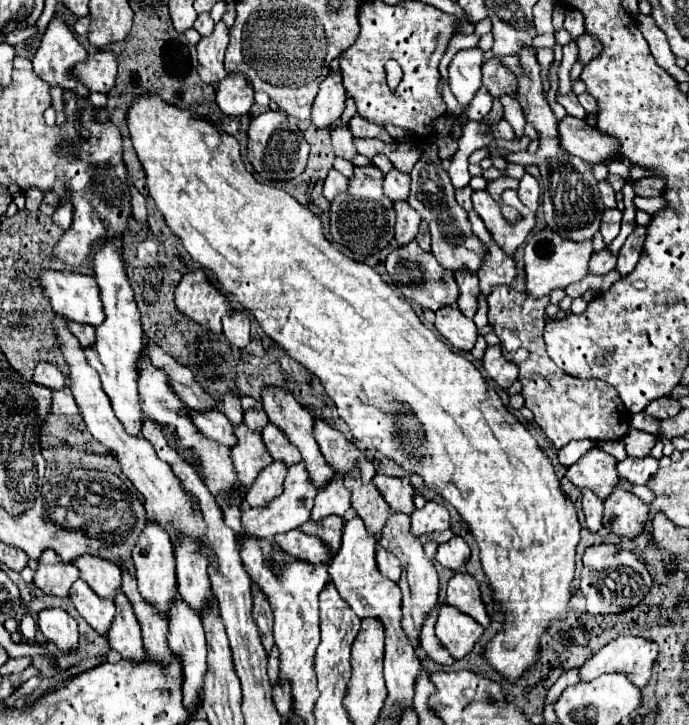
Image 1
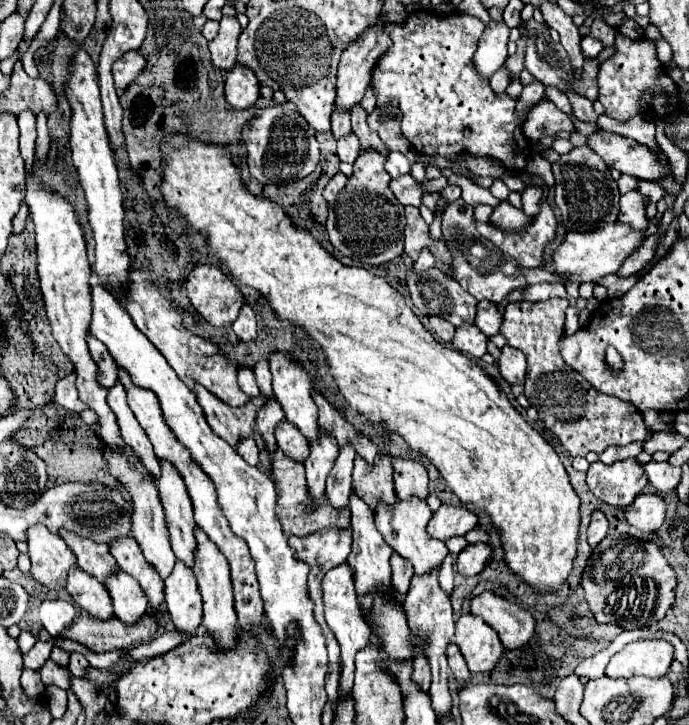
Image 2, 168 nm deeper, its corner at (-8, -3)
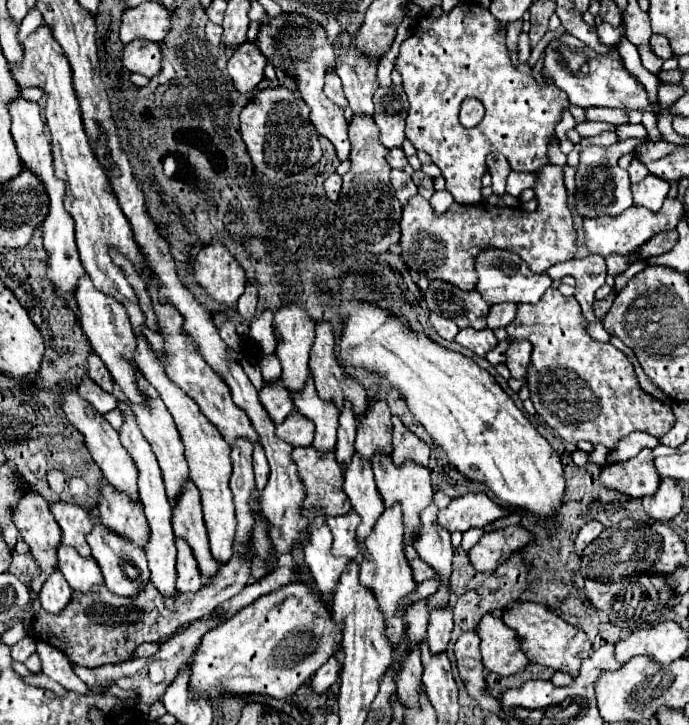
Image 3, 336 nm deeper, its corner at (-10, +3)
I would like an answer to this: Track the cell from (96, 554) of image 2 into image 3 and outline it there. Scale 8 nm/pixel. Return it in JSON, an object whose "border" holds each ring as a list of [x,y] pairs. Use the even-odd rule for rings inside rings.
{"border":[[[56,502],[50,504],[50,510],[56,518],[56,522],[62,528],[62,544],[74,546],[80,556],[92,556],[90,546],[86,542],[86,534],[94,528],[94,518],[86,508],[80,508],[76,504],[64,504]]]}

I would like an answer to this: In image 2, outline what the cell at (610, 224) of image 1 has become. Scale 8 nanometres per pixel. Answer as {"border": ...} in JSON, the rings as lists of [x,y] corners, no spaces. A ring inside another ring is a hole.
{"border":[[[626,192],[620,198],[618,222],[630,224],[636,230],[646,230],[650,224],[646,216],[646,196],[640,192]]]}

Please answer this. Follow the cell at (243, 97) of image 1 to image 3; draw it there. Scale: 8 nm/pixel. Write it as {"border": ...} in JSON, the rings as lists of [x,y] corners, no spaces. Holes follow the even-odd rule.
{"border":[[[244,42],[238,46],[228,60],[228,72],[234,80],[234,88],[240,94],[252,92],[264,78],[266,58],[256,50],[252,42]]]}

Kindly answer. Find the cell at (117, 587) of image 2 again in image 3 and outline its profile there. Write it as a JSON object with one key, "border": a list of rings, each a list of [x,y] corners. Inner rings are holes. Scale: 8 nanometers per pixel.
{"border":[[[96,522],[96,530],[92,530],[92,534],[88,534],[88,544],[92,548],[92,556],[96,558],[98,566],[102,568],[104,582],[110,592],[114,592],[118,596],[136,598],[142,592],[142,588],[150,582],[150,570],[148,570],[144,550],[136,550],[136,546],[132,546],[130,542],[124,542],[124,538],[116,538],[116,534],[112,534],[110,530],[104,530],[104,526],[100,526],[100,522]]]}

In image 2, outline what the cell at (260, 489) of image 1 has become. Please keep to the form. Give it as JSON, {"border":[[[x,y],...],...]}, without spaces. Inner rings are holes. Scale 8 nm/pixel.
{"border":[[[280,456],[272,462],[272,480],[278,490],[278,504],[276,504],[276,514],[282,522],[282,528],[286,534],[294,536],[306,536],[312,532],[318,532],[320,528],[326,526],[338,526],[338,528],[348,528],[350,526],[350,510],[348,508],[334,508],[326,496],[320,496],[318,502],[310,498],[310,492],[306,492],[306,474],[304,474],[304,464],[290,460],[286,456]]]}

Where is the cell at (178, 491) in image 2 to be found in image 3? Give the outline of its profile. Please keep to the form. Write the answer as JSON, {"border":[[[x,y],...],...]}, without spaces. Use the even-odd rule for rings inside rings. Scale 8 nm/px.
{"border":[[[140,376],[140,388],[144,390],[144,394],[148,394],[148,398],[152,400],[148,406],[132,406],[134,408],[134,414],[136,414],[136,420],[138,420],[138,426],[144,434],[144,438],[150,442],[152,446],[152,452],[156,454],[158,458],[158,464],[162,468],[162,474],[164,474],[164,486],[166,486],[166,492],[168,492],[168,500],[172,506],[178,504],[178,498],[184,490],[184,484],[190,480],[190,472],[188,472],[188,462],[186,462],[186,456],[184,456],[184,444],[180,440],[180,434],[176,430],[176,424],[170,416],[170,412],[166,410],[164,402],[160,400],[160,396],[156,394],[156,390],[152,390],[152,386],[148,384],[148,380],[144,380]]]}

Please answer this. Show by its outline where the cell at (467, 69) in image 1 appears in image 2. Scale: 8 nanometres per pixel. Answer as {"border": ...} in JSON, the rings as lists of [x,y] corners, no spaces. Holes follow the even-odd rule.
{"border":[[[490,20],[484,34],[480,36],[478,50],[474,54],[474,64],[482,76],[490,78],[506,62],[508,36],[510,36],[510,28],[504,22]]]}

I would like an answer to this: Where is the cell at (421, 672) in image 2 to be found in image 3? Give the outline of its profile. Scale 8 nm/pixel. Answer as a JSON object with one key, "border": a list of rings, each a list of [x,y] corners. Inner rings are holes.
{"border":[[[452,608],[436,610],[436,614],[430,614],[426,644],[432,654],[442,654],[446,650],[450,642],[450,632],[452,632]]]}

